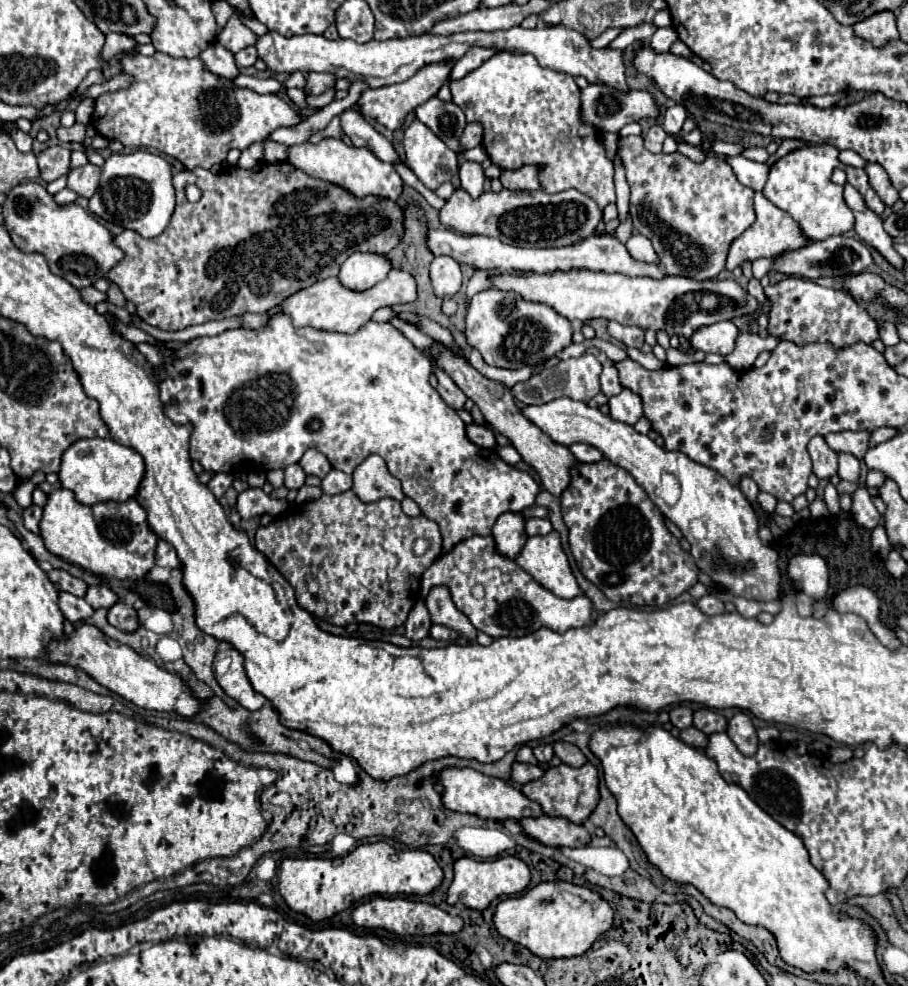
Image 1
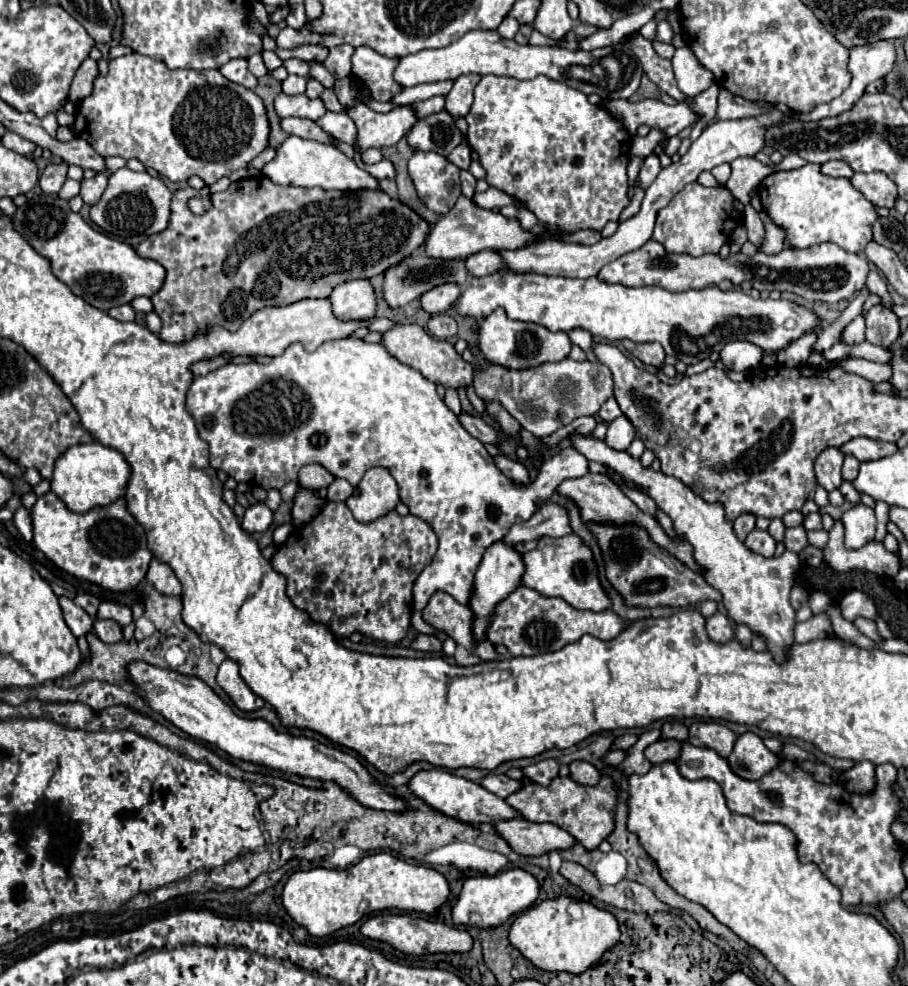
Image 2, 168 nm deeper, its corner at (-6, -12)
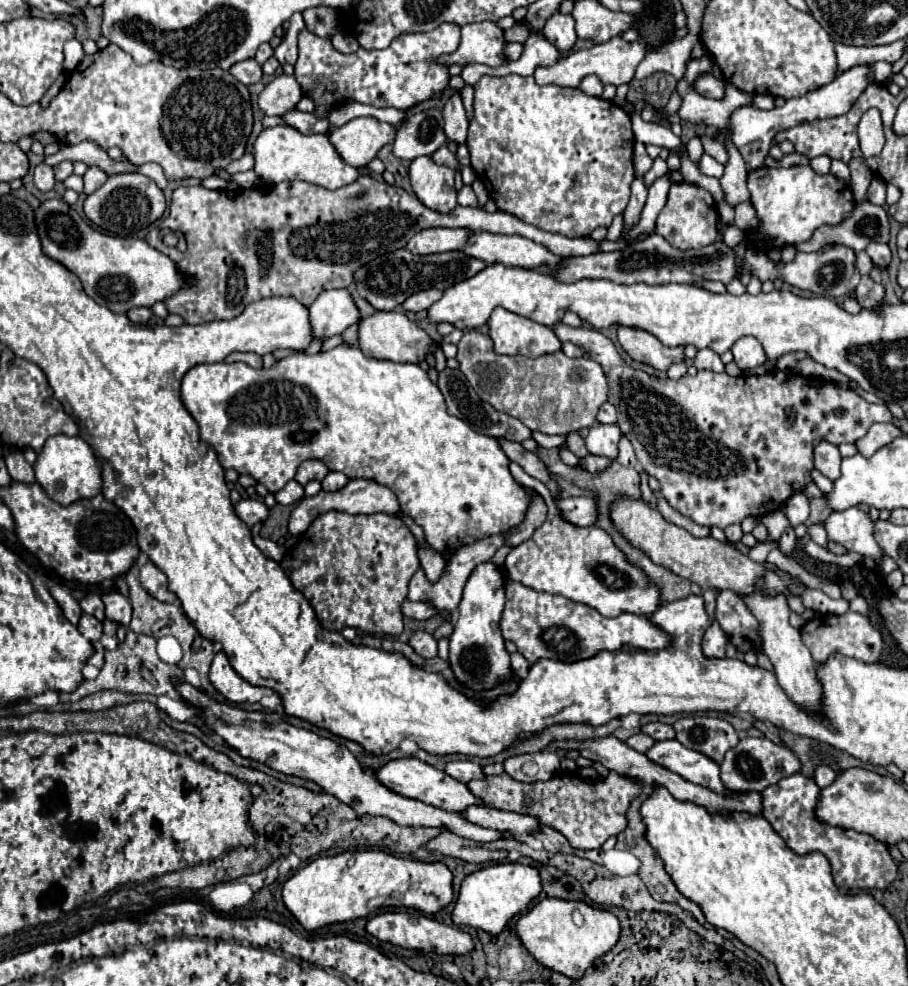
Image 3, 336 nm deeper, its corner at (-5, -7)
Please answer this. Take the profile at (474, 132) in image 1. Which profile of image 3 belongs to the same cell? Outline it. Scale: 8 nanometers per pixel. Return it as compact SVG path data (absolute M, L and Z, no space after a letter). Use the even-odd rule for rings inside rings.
M440 147L440 151L432 153L432 161L434 163L440 163L440 165L446 165L446 167L452 167L456 169L458 167L458 161L456 161L456 155L452 151L448 151L448 147Z

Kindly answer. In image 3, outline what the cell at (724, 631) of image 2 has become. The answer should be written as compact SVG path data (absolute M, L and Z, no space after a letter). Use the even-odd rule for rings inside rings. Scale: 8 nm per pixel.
M714 621L708 627L708 631L704 633L702 651L704 651L704 657L708 657L708 659L722 659L724 657L724 651L726 651L726 635L720 629L718 621Z

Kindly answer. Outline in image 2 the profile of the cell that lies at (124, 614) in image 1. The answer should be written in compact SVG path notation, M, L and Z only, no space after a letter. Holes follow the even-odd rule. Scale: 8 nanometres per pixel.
M95 620L93 624L93 634L97 634L103 642L121 642L123 640L123 630L115 620Z

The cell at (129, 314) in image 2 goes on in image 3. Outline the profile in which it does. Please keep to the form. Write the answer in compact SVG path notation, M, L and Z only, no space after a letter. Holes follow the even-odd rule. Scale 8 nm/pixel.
M142 307L142 309L132 309L132 311L128 311L128 317L130 317L134 323L148 323L148 321L152 319L152 309L146 309L146 307Z

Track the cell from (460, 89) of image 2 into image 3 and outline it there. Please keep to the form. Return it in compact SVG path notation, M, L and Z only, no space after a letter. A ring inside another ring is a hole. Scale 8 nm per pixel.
M452 95L446 105L444 105L444 133L446 133L446 141L454 141L454 143L464 143L466 141L466 133L468 133L468 117L462 105L460 95Z

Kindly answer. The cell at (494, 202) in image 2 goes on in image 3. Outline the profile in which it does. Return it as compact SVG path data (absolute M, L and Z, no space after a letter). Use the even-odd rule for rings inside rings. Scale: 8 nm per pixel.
M464 185L460 191L458 191L458 205L468 205L468 207L476 207L476 195L472 191L470 185Z

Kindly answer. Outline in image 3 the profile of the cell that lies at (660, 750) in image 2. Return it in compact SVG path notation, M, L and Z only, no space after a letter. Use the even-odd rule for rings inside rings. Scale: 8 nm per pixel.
M634 733L634 735L630 735L626 739L626 745L636 749L636 751L640 751L640 753L644 753L646 749L650 749L654 745L654 741L648 735L644 735L644 733Z

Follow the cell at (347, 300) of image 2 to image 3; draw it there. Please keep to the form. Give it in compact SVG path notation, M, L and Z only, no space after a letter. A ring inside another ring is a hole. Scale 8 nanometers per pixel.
M330 289L318 295L318 299L310 305L310 327L312 327L312 337L314 339L330 339L332 335L340 335L344 329L354 325L360 319L358 307L354 305L350 293L346 289Z

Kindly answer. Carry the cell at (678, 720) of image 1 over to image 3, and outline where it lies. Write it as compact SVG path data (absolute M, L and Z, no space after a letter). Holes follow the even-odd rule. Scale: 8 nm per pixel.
M646 723L640 727L640 731L648 737L652 737L654 741L664 741L664 739L672 739L676 733L674 733L674 727L672 725L666 725L666 723Z

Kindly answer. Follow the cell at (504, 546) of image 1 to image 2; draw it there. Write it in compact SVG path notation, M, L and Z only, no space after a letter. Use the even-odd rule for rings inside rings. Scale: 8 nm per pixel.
M497 540L497 544L491 544L479 564L479 570L475 574L475 584L473 584L473 594L471 594L471 610L475 614L475 624L473 624L473 632L477 638L485 636L485 628L489 624L489 616L495 608L497 602L501 602L505 596L509 596L519 584L521 584L521 576L525 574L525 564L523 564L523 556L515 550L515 546L505 544L503 540Z

